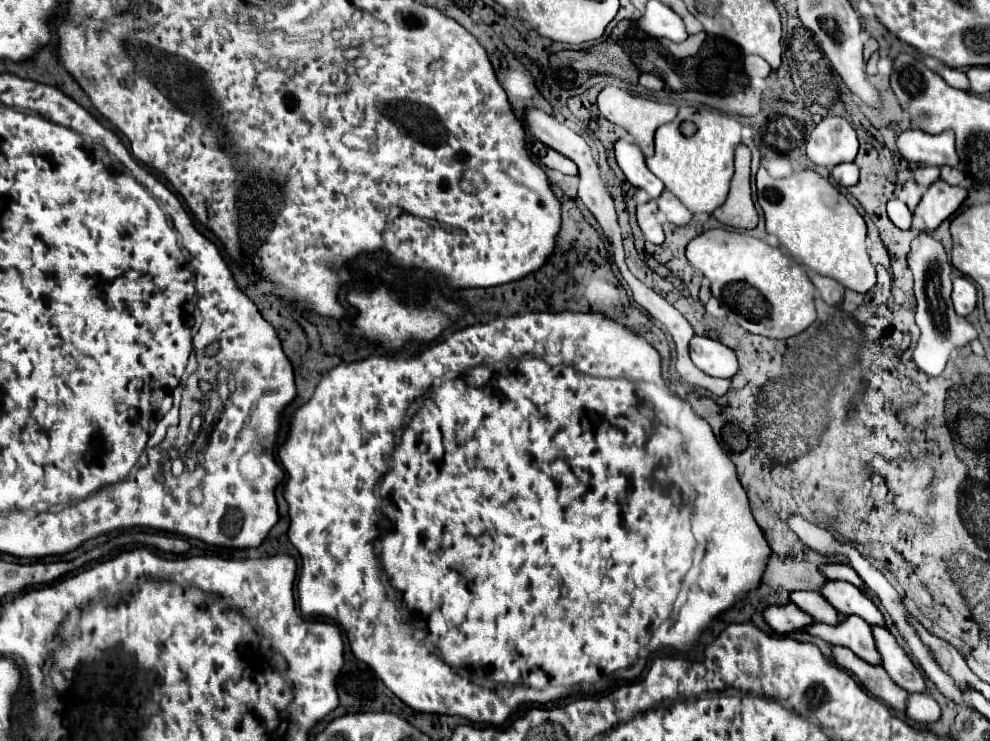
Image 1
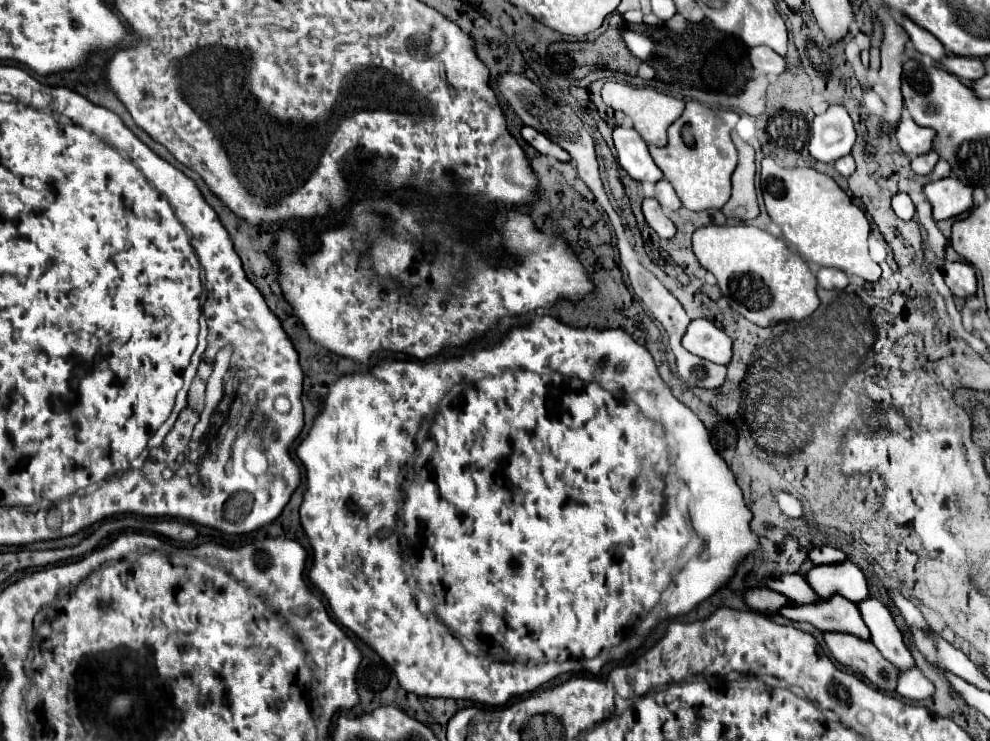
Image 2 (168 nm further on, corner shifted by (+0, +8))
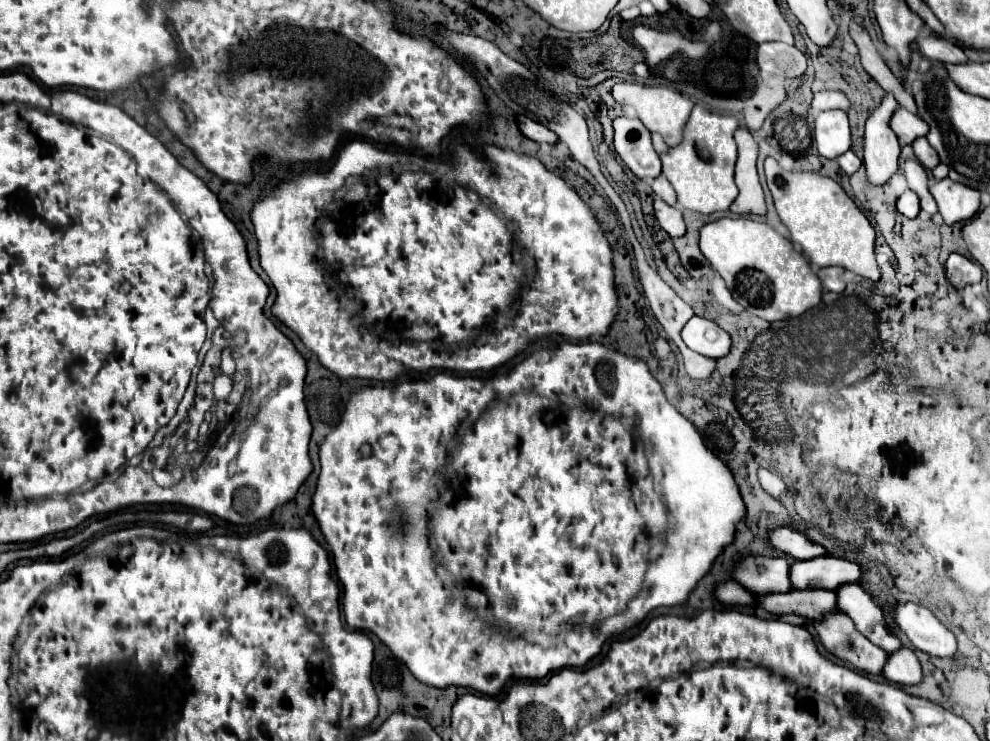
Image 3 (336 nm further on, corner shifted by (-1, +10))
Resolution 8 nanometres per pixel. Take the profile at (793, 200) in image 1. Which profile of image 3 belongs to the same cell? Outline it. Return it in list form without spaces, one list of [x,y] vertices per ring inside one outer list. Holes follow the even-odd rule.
[[[765,159],[767,187],[773,195],[775,209],[781,221],[789,227],[793,243],[799,243],[803,255],[819,265],[837,265],[871,281],[879,281],[879,267],[875,261],[875,229],[859,211],[853,199],[829,177],[819,173],[789,173],[773,159]]]

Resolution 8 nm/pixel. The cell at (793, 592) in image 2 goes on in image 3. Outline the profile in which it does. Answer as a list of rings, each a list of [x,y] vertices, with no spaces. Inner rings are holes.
[[[747,557],[735,565],[731,577],[733,581],[739,581],[741,587],[757,595],[763,595],[767,591],[791,591],[789,561],[785,557]]]

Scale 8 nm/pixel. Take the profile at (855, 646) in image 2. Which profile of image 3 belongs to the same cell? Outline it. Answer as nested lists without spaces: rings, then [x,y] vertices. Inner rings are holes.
[[[843,613],[823,615],[823,619],[813,627],[821,639],[821,645],[831,655],[843,659],[845,663],[851,663],[855,669],[863,673],[869,675],[881,673],[887,661],[887,653],[877,645],[873,645],[867,637],[863,637],[847,615]]]

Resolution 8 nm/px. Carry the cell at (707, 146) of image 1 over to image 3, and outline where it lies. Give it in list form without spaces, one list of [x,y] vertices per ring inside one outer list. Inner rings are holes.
[[[695,105],[683,133],[683,141],[677,147],[669,147],[661,135],[653,135],[655,151],[663,161],[663,175],[669,179],[677,191],[677,203],[683,209],[699,213],[727,211],[737,197],[737,185],[733,181],[733,169],[737,159],[737,147],[733,133],[737,129],[737,119],[733,115],[721,115]]]

